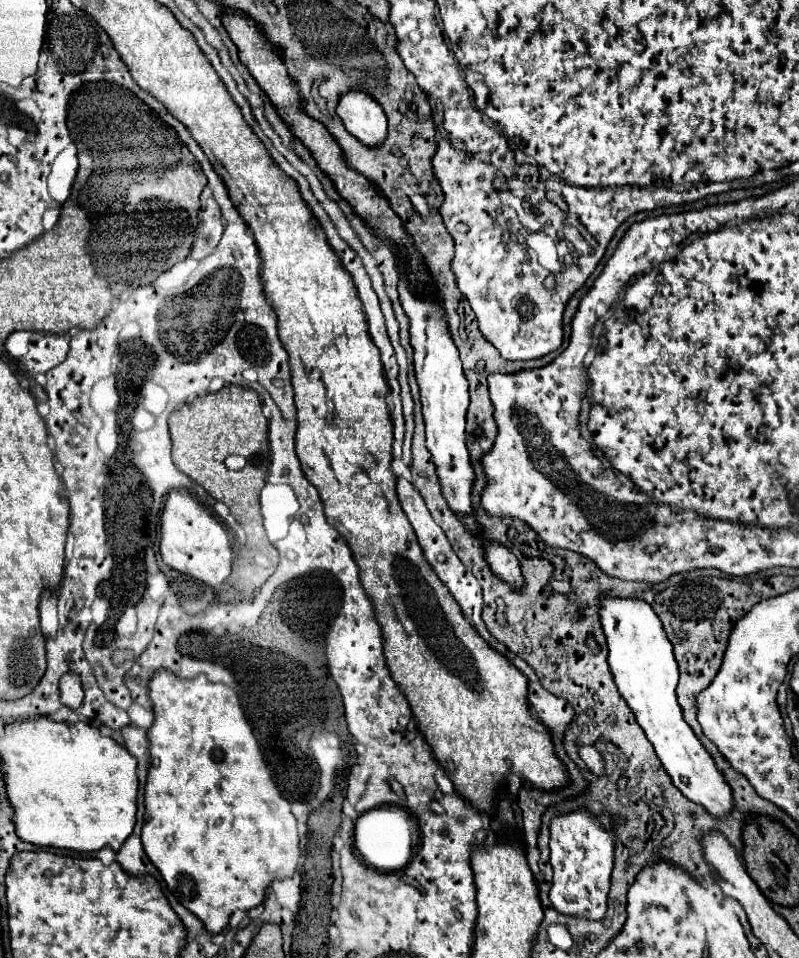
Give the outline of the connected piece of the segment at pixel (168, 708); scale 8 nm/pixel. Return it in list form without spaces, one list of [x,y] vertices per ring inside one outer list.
[[[159,670],[149,682],[149,696],[155,722],[147,732],[151,764],[145,784],[143,848],[171,894],[193,912],[209,932],[217,934],[227,926],[235,910],[247,912],[259,906],[273,880],[291,878],[297,872],[301,858],[297,820],[291,814],[291,804],[271,780],[257,738],[245,720],[233,688],[209,682],[205,674],[183,680],[169,670]]]

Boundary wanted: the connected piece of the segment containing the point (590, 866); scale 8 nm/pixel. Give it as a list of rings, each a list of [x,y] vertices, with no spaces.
[[[577,810],[553,818],[549,846],[553,868],[553,886],[549,898],[553,906],[561,914],[581,914],[589,920],[601,920],[605,916],[609,878],[613,870],[615,834],[603,828],[587,810]]]

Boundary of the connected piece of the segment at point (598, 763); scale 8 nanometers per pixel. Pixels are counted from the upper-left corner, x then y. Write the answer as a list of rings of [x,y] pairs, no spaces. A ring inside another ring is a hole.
[[[581,746],[579,748],[579,756],[585,760],[585,764],[589,766],[591,772],[595,772],[595,774],[603,774],[605,772],[603,770],[603,758],[593,746]]]

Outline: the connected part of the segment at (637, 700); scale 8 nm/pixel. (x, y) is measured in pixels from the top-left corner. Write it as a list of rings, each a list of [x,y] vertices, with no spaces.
[[[605,596],[599,604],[599,618],[607,636],[609,666],[615,676],[615,684],[633,710],[639,726],[645,730],[673,784],[689,800],[701,804],[713,816],[731,814],[733,796],[729,784],[715,768],[713,758],[697,740],[689,724],[683,720],[683,712],[675,696],[675,686],[679,680],[677,662],[673,656],[673,646],[661,628],[659,616],[645,600]]]

